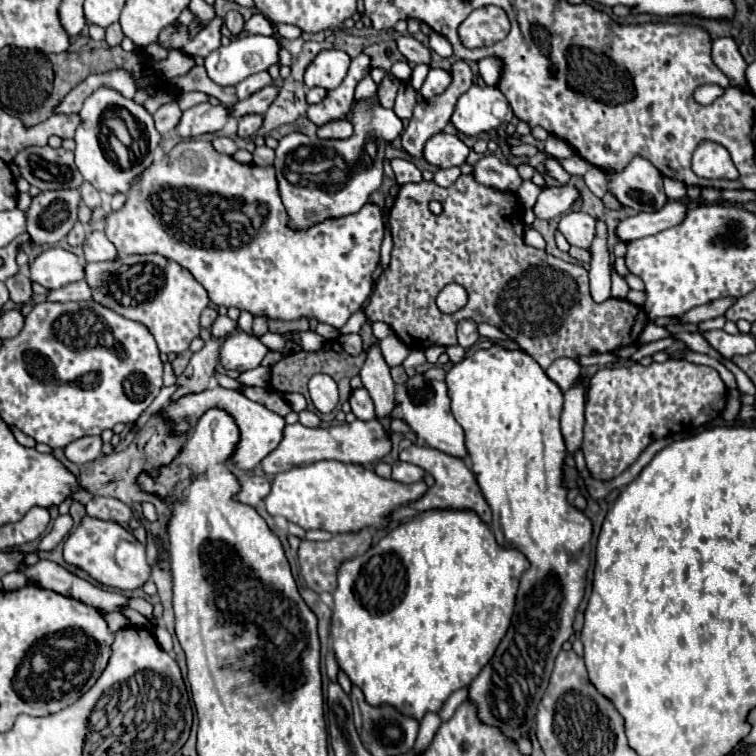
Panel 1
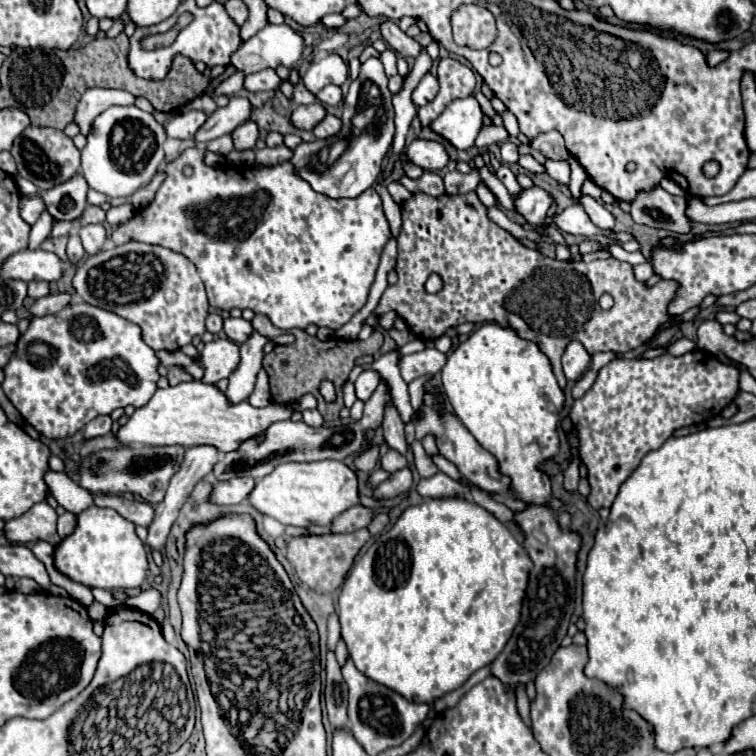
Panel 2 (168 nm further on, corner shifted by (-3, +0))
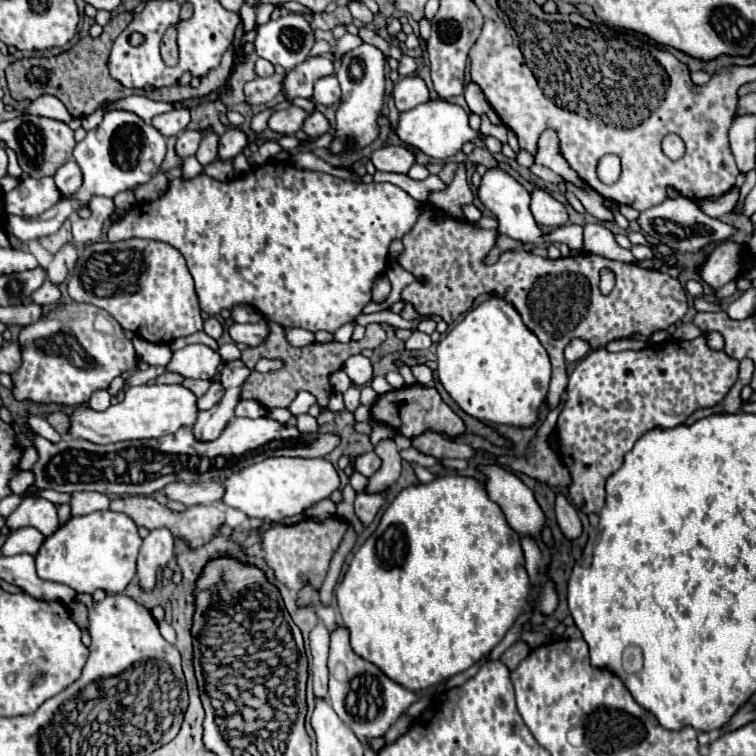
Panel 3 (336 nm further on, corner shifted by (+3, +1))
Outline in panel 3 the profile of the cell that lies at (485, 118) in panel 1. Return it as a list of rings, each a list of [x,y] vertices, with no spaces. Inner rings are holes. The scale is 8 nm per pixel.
[[[430,100],[422,106],[416,106],[408,112],[402,112],[396,126],[396,136],[408,146],[422,150],[426,156],[432,156],[436,160],[444,160],[448,156],[454,156],[462,150],[462,144],[474,140],[478,134],[468,126],[468,114],[458,106],[444,100]]]

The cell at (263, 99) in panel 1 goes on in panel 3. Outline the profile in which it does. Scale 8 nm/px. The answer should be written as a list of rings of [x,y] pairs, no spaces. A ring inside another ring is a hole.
[[[184,130],[180,136],[178,136],[178,142],[176,142],[176,156],[178,158],[188,158],[192,154],[196,154],[198,150],[198,144],[202,140],[202,134],[206,132],[196,132],[196,130]]]

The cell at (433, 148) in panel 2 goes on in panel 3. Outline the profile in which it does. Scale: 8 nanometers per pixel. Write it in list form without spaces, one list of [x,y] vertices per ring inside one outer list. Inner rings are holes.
[[[384,146],[370,156],[376,170],[406,174],[414,164],[414,154],[406,146]]]

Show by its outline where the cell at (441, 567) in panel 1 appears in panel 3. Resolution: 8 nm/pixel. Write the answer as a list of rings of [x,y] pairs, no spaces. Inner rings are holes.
[[[450,474],[450,476],[434,478],[428,484],[408,486],[392,500],[392,504],[382,514],[380,524],[374,530],[374,534],[354,554],[354,558],[344,574],[344,580],[336,588],[336,598],[338,598],[342,622],[350,630],[352,650],[358,656],[366,658],[368,662],[374,662],[394,682],[406,686],[408,690],[424,692],[430,686],[440,684],[458,672],[464,672],[474,662],[478,662],[484,654],[488,654],[504,638],[504,634],[512,628],[516,618],[522,614],[524,606],[528,604],[528,592],[530,592],[530,580],[528,580],[528,574],[524,568],[524,552],[520,546],[520,536],[508,526],[500,506],[488,498],[486,486],[480,480]]]

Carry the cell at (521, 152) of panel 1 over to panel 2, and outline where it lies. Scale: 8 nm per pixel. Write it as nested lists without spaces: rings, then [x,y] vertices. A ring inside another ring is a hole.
[[[504,141],[500,145],[500,151],[502,151],[502,163],[516,163],[520,153],[518,153],[518,145],[512,143],[512,141]]]

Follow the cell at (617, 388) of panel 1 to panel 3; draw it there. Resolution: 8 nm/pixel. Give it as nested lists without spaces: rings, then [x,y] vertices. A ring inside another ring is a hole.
[[[706,336],[694,340],[666,340],[662,344],[646,346],[638,352],[608,352],[606,348],[592,350],[584,356],[570,374],[566,388],[566,402],[560,410],[556,432],[562,464],[568,468],[572,484],[568,496],[584,514],[600,512],[604,506],[604,482],[624,462],[624,456],[632,450],[636,440],[654,426],[674,428],[682,424],[698,408],[710,408],[724,400],[728,390],[738,380],[738,360],[730,358],[724,350],[712,350]]]

